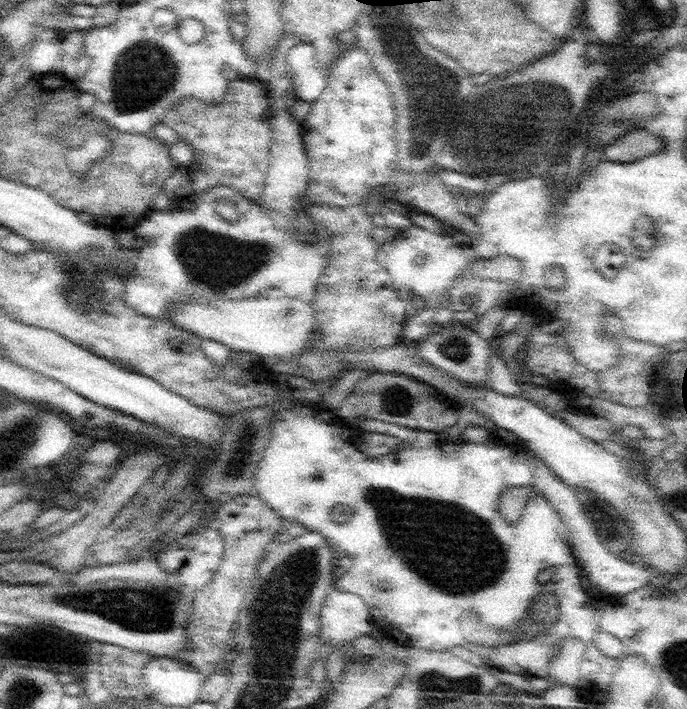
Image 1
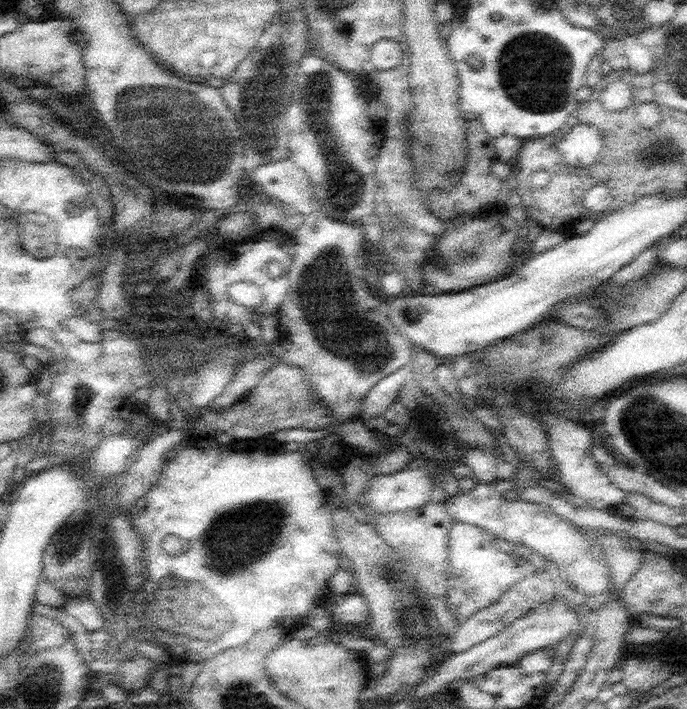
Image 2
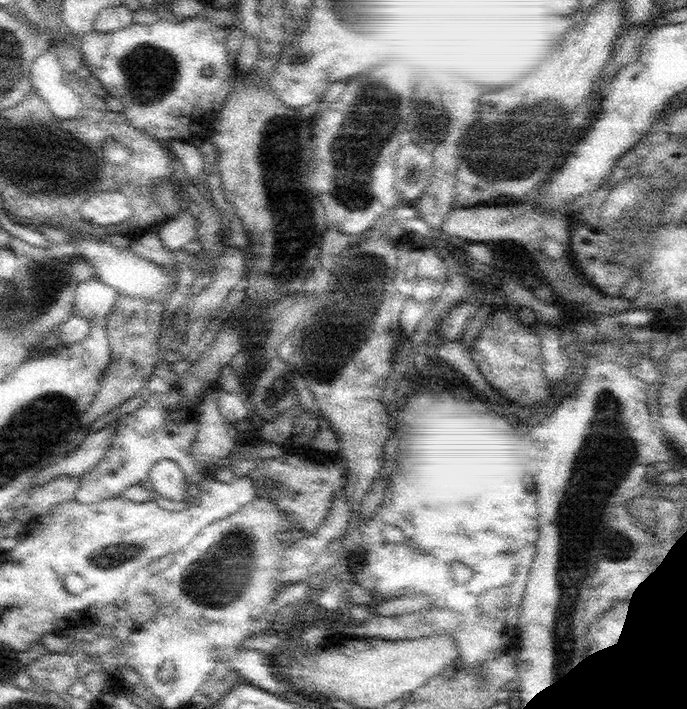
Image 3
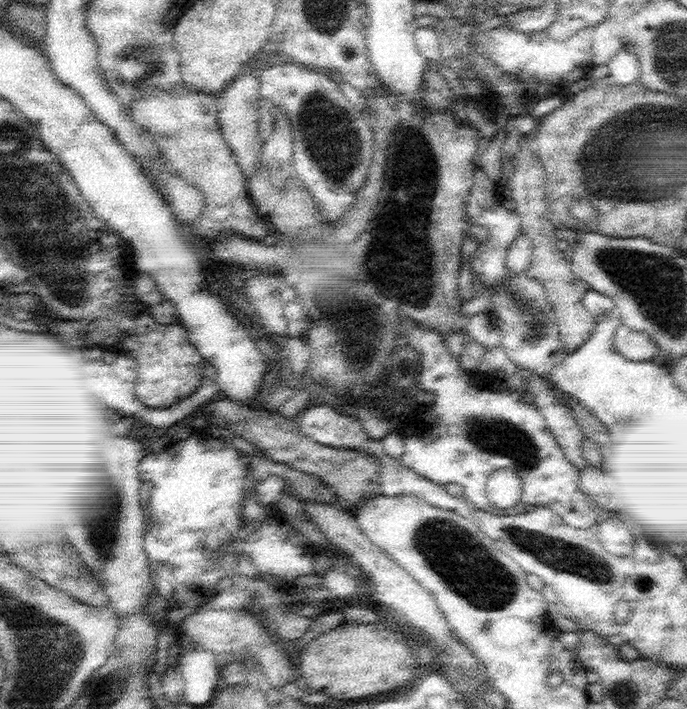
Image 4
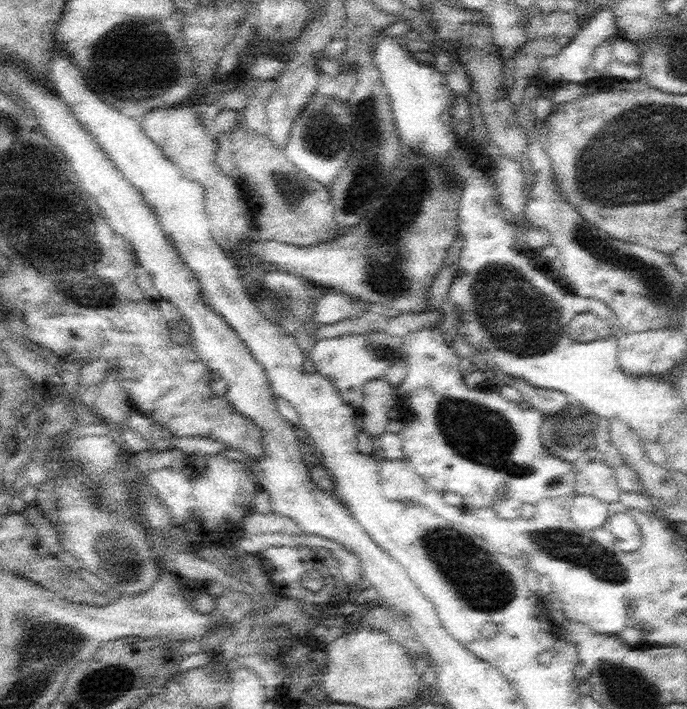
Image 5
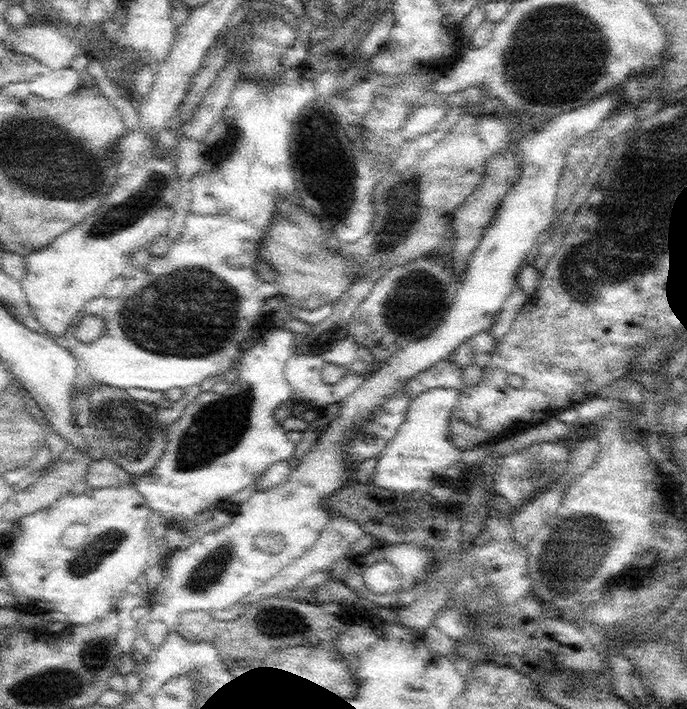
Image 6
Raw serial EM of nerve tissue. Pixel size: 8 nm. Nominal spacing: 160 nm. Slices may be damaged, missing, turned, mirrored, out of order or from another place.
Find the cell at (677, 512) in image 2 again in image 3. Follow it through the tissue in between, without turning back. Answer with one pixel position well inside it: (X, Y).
(60, 489)

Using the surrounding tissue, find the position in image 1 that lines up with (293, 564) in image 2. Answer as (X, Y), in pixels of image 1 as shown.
(393, 564)

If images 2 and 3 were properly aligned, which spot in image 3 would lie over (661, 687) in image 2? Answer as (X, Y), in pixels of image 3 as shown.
(32, 686)

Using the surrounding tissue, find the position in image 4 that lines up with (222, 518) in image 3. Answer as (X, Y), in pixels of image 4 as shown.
(460, 520)

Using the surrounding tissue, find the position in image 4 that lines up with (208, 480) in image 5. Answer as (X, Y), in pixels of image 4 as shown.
(197, 475)

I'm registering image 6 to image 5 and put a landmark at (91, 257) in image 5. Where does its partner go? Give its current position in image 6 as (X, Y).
(592, 257)

